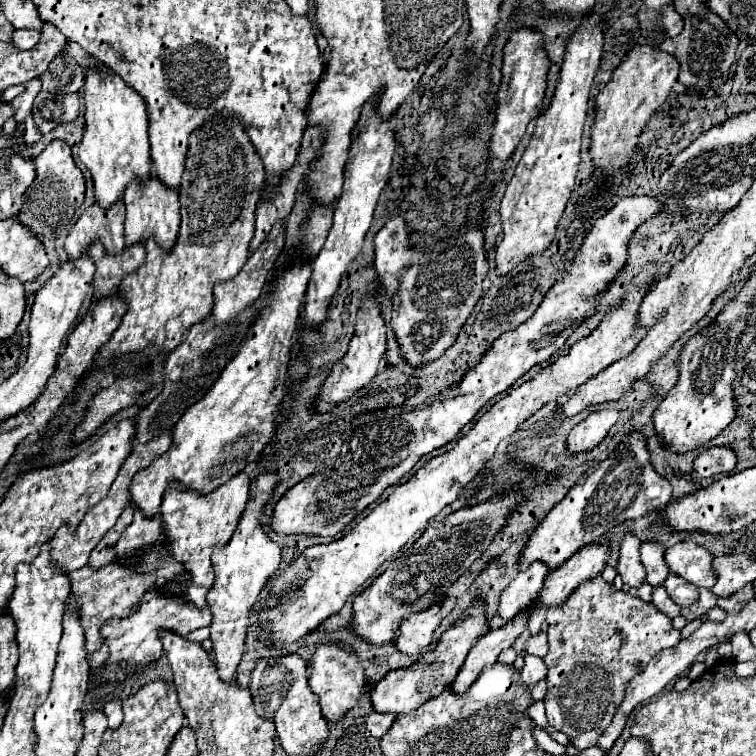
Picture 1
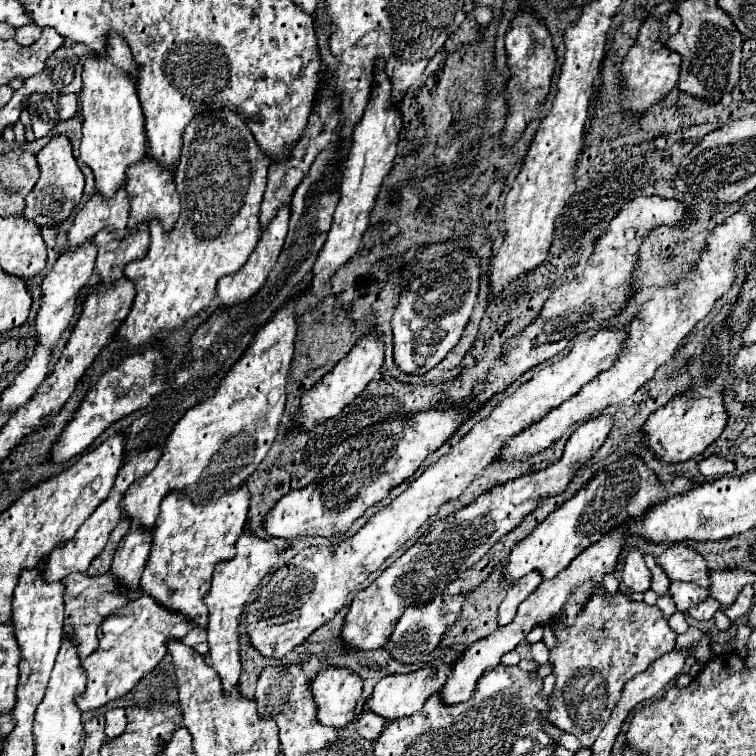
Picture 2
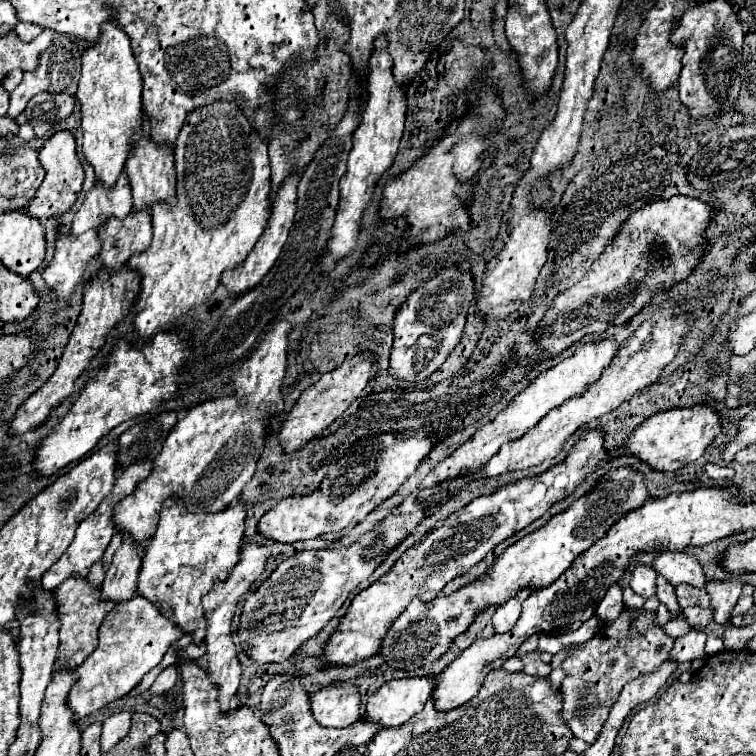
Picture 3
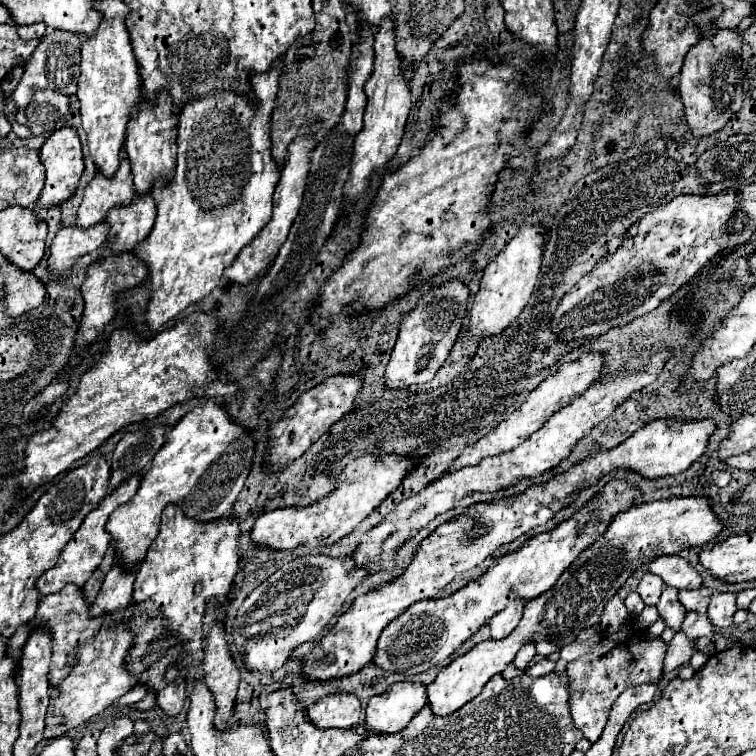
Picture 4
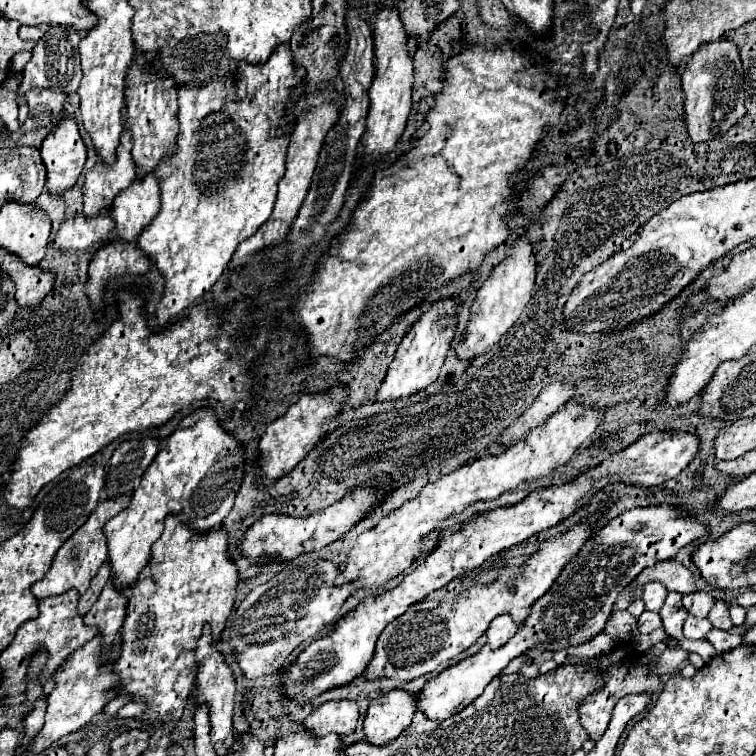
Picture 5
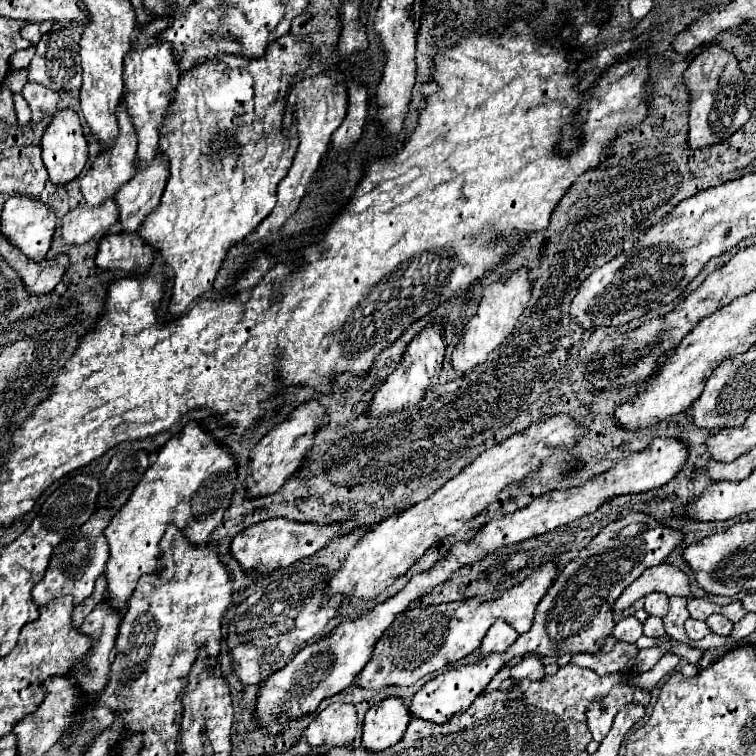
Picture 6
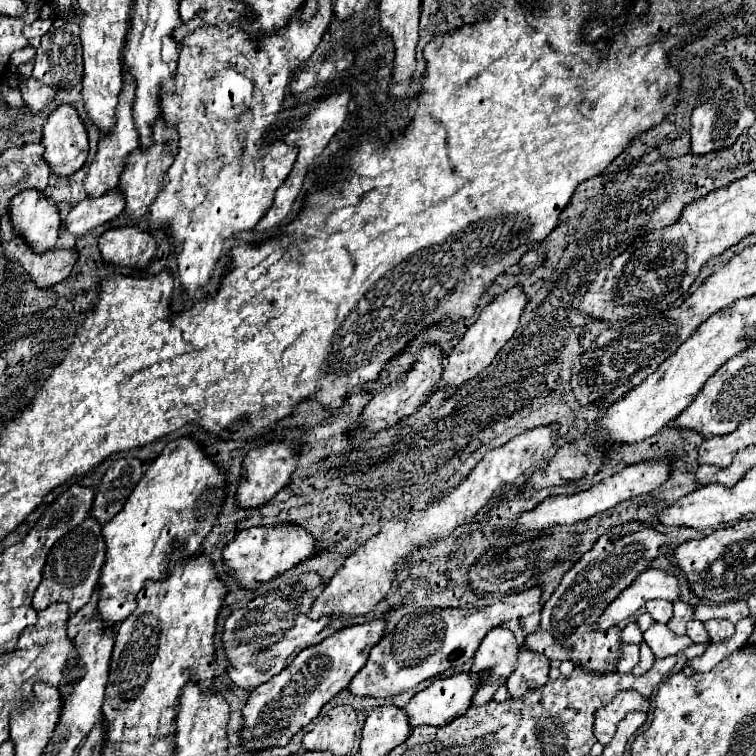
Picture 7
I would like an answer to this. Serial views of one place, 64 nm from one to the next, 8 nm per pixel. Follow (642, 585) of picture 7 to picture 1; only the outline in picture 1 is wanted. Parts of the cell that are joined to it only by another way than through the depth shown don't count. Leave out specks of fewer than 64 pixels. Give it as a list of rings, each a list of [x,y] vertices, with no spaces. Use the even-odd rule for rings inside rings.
[[[678,542],[666,550],[666,564],[670,572],[680,574],[686,582],[712,588],[716,582],[716,570],[712,566],[712,554],[696,542]]]

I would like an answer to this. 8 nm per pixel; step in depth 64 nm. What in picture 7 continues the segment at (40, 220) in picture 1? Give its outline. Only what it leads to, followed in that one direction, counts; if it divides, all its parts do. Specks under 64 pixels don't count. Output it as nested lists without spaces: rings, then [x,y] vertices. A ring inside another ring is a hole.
[[[62,104],[48,116],[42,130],[42,144],[46,148],[44,160],[58,178],[68,178],[84,166],[88,136],[74,106]]]

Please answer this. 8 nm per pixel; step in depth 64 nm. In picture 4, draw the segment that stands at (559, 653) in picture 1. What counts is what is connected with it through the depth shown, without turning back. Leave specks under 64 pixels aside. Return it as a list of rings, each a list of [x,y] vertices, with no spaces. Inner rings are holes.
[[[634,620],[626,622],[618,632],[608,634],[606,640],[598,642],[590,654],[580,656],[578,660],[568,662],[566,666],[568,692],[570,692],[568,708],[574,726],[592,744],[600,738],[608,720],[608,712],[624,688],[662,678],[662,664],[668,650],[668,642],[664,642],[660,636],[648,638],[646,630],[634,628],[632,624]]]

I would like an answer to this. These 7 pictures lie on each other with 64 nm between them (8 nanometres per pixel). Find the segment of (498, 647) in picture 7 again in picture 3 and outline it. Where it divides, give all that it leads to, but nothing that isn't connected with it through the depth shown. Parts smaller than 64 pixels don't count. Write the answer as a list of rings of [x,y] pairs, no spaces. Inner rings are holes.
[[[522,588],[522,590],[518,590],[510,600],[506,600],[502,606],[498,606],[496,614],[492,616],[492,622],[494,622],[496,632],[504,634],[504,632],[508,632],[508,630],[516,624],[516,620],[518,620],[518,616],[520,616],[522,602],[530,596],[530,592],[532,592],[532,588]]]

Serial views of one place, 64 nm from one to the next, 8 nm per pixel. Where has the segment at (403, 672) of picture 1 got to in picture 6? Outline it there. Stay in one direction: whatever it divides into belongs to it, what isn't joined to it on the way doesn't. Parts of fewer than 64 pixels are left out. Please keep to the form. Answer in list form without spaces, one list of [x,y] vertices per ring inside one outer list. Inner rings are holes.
[[[390,696],[374,704],[364,718],[362,746],[370,752],[380,752],[396,742],[400,742],[406,726],[410,722],[410,708],[402,698]]]

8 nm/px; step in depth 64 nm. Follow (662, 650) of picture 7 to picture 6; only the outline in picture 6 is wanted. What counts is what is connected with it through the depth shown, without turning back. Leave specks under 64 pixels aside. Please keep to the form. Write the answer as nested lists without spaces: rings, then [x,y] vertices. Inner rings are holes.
[[[648,616],[644,622],[644,636],[662,636],[664,634],[664,624],[662,618],[658,616]],[[710,632],[707,636],[705,636],[702,640],[694,641],[689,640],[689,646],[695,648],[704,648],[701,650],[715,649],[715,648],[723,648],[728,646],[729,636],[720,636],[715,633]]]

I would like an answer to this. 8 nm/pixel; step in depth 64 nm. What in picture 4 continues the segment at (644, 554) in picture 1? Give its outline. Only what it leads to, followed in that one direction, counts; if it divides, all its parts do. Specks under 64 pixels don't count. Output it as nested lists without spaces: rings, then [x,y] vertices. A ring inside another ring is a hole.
[[[664,584],[664,590],[662,590],[662,596],[660,596],[660,602],[656,604],[660,616],[666,620],[668,626],[672,626],[674,630],[680,630],[680,624],[684,620],[684,606],[678,602],[678,590],[676,588],[670,588]]]

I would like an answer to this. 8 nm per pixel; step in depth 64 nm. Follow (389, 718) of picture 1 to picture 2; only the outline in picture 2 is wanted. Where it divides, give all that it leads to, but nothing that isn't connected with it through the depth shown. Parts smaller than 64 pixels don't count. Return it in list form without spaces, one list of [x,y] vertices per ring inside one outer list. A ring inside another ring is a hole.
[[[364,712],[358,720],[358,734],[368,740],[376,740],[382,734],[382,730],[386,728],[386,724],[388,724],[386,718],[382,718],[374,712]]]

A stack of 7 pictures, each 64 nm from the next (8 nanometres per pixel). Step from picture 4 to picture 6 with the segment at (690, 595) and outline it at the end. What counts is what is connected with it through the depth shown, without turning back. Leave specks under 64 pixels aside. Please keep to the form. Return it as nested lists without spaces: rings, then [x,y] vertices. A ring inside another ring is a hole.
[[[688,598],[688,612],[696,620],[706,620],[714,612],[722,612],[722,606],[714,604],[710,598]]]

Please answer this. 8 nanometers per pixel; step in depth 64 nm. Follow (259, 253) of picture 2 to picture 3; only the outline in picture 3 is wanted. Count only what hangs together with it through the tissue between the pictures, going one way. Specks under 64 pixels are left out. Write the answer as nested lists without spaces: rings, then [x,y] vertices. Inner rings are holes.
[[[292,176],[284,182],[284,186],[280,188],[276,200],[274,200],[274,206],[272,206],[272,214],[270,214],[270,220],[268,220],[268,226],[266,230],[262,232],[260,240],[256,242],[256,246],[252,248],[252,252],[248,254],[248,258],[244,260],[244,264],[240,264],[236,270],[228,270],[222,274],[220,278],[220,284],[234,296],[242,296],[246,292],[250,292],[252,288],[256,288],[264,276],[270,272],[270,268],[274,266],[274,262],[278,260],[280,252],[282,252],[282,246],[286,242],[286,236],[288,236],[288,230],[292,226],[292,220],[294,220],[294,212],[296,212],[296,186],[298,186],[298,176]]]

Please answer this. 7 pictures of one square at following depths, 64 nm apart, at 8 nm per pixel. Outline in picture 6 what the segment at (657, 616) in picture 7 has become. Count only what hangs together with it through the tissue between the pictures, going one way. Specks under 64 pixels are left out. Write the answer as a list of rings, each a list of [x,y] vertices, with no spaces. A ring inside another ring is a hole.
[[[650,592],[650,594],[646,594],[644,608],[646,608],[648,614],[662,618],[668,612],[668,598],[666,598],[666,594],[662,594],[662,592]]]

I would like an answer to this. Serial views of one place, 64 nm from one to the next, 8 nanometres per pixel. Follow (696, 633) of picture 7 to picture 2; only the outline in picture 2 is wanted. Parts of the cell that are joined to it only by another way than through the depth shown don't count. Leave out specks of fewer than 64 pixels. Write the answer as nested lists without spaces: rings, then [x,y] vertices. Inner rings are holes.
[[[708,596],[704,602],[692,606],[692,608],[688,610],[688,614],[690,614],[694,620],[710,620],[712,614],[714,614],[718,608],[720,608],[720,602],[716,602],[716,598]]]

